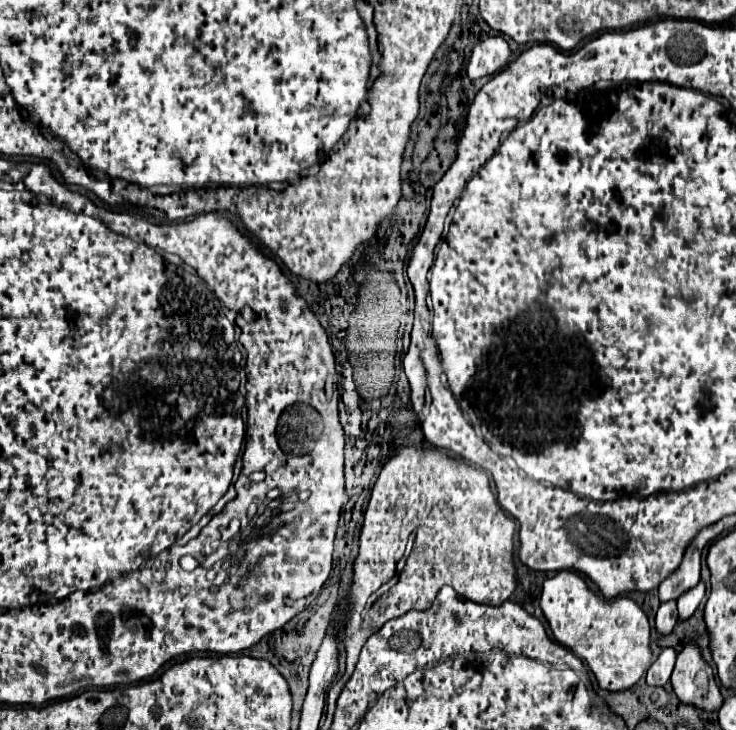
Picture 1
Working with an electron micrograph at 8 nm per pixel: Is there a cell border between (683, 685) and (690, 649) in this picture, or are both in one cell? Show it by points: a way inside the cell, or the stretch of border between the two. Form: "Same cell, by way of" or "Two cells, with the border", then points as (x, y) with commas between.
Same cell, by way of (687, 668)

